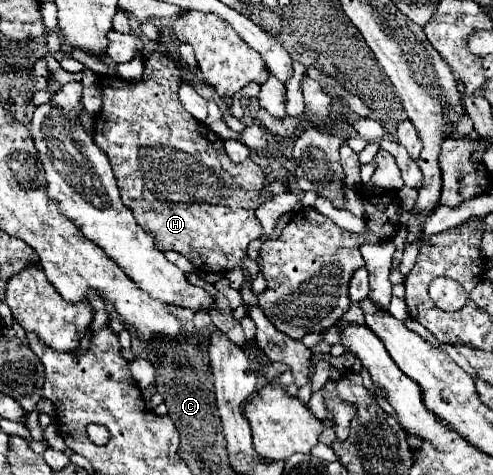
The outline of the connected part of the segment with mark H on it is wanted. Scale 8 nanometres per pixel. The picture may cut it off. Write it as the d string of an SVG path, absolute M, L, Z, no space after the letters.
M147 53L143 79L139 83L127 83L109 75L101 75L99 81L105 81L101 85L103 107L95 115L93 141L109 157L121 199L133 211L141 229L155 235L157 249L181 253L199 271L223 273L241 265L247 255L247 245L261 235L261 223L255 217L257 205L265 201L259 195L265 187L261 167L255 161L233 163L223 149L223 139L185 111L177 97L181 69L165 53Z

